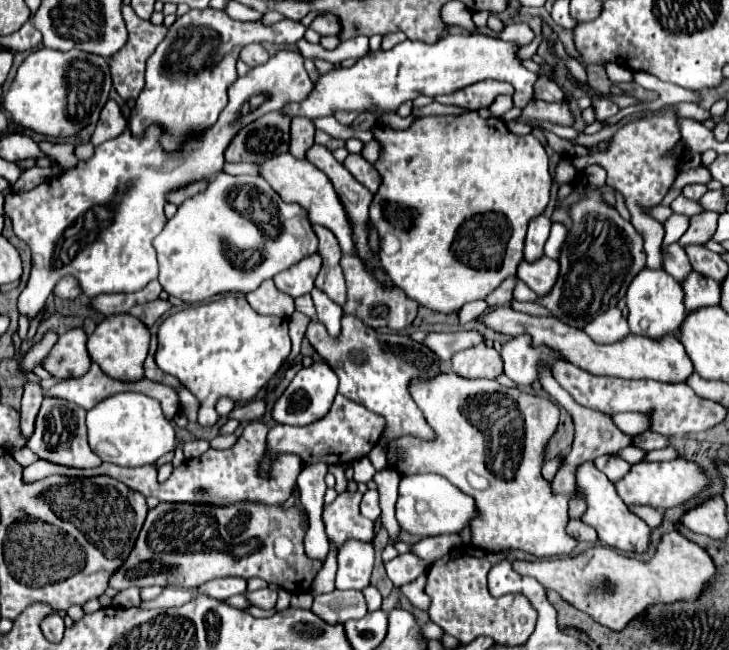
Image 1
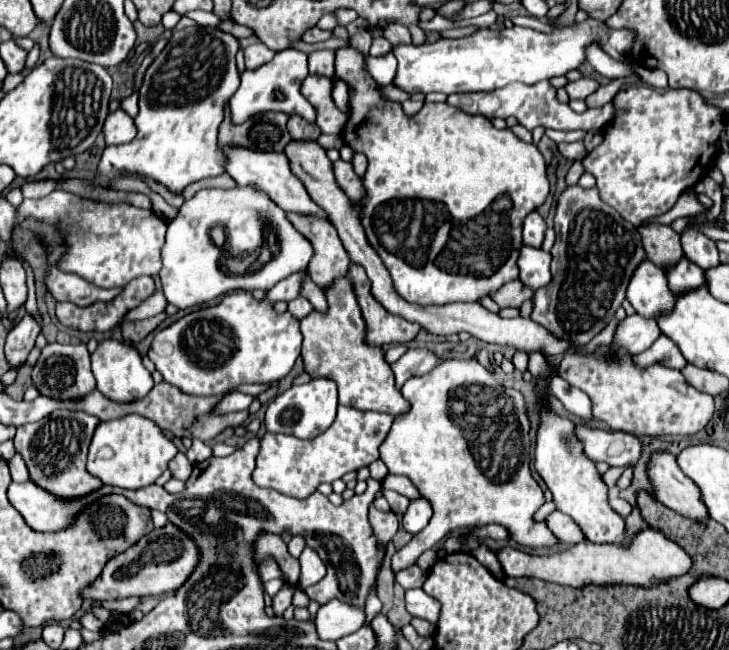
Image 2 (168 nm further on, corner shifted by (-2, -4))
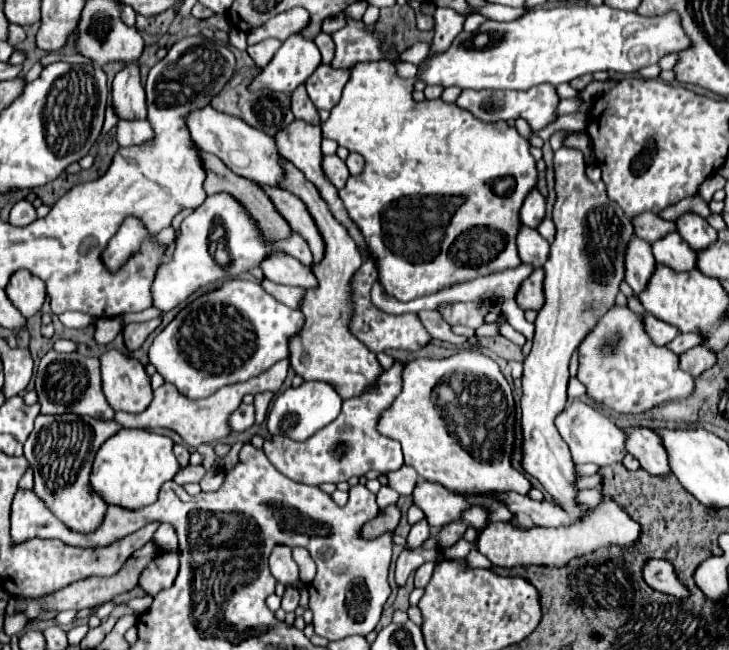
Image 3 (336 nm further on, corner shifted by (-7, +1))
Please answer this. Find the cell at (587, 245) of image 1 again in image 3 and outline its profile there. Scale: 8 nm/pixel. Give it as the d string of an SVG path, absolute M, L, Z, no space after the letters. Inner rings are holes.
M566 148L554 152L554 170L556 170L556 204L554 204L554 224L556 224L556 238L550 244L550 260L544 264L544 306L538 310L536 316L536 336L532 344L532 352L524 360L524 376L522 376L522 432L524 432L524 458L522 466L528 474L540 480L550 496L574 518L580 522L588 506L576 500L578 488L576 482L580 480L576 474L576 464L572 462L568 444L562 440L554 426L554 418L564 410L566 404L566 386L568 386L568 362L574 350L582 344L582 340L590 334L590 330L598 324L598 320L616 304L616 296L620 292L620 282L624 280L624 258L630 240L634 238L632 220L626 218L622 208L606 196L602 180L592 182L584 174L584 154L578 148Z

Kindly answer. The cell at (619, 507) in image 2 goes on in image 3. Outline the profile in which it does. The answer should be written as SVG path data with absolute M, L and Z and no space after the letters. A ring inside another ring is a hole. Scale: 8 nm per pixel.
M600 488L582 490L582 492L578 494L578 502L588 504L588 506L596 506L596 504L600 504L602 500L604 500L604 494L602 494L602 490L600 490Z

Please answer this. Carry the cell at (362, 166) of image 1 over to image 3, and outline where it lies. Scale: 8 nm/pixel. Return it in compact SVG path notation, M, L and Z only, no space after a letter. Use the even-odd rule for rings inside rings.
M336 154L332 156L324 156L322 160L322 168L326 172L326 176L330 178L330 182L340 190L344 188L346 180L348 180L348 166L344 160L340 160Z

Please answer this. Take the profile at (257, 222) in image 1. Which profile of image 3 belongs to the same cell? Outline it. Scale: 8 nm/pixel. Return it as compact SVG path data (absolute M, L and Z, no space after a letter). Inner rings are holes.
M218 192L208 196L204 204L200 204L190 216L186 216L180 226L180 236L176 240L172 260L162 264L156 272L156 280L152 284L154 306L162 312L168 312L182 304L202 286L228 280L246 274L252 268L258 268L262 260L272 252L284 252L306 266L312 264L308 242L298 232L290 232L290 236L282 240L272 240L258 228L258 222L248 214L250 212L232 194ZM226 248L230 258L226 256Z

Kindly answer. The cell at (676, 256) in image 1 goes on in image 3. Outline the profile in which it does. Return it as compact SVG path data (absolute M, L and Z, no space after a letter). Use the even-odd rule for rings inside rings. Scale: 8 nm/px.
M644 212L642 216L638 216L638 220L632 220L636 236L654 244L656 240L662 240L664 236L668 236L670 232L676 232L676 224L670 220L664 220L660 216L654 216L650 212Z

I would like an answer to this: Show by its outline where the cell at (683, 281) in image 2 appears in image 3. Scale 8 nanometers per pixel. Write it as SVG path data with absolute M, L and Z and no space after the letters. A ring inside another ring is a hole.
M676 232L656 240L656 244L652 244L652 252L658 264L664 264L674 272L690 272L696 268L698 254Z

